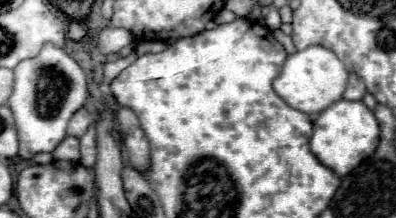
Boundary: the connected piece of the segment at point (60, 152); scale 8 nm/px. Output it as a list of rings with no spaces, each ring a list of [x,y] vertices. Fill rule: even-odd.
[[[66,137],[54,151],[52,151],[54,161],[78,161],[80,151],[78,151],[78,139],[76,137]]]

